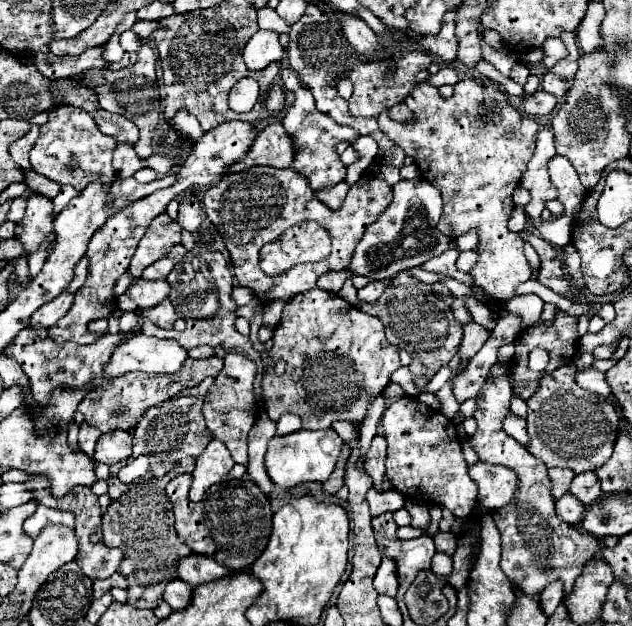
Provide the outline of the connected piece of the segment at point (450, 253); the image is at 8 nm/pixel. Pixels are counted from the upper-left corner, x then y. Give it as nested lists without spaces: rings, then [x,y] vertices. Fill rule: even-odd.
[[[446,250],[444,254],[430,258],[430,260],[428,260],[426,264],[422,264],[420,268],[422,268],[422,270],[430,270],[430,272],[438,272],[438,274],[446,274],[446,276],[450,276],[450,278],[456,278],[456,280],[464,282],[464,284],[472,284],[470,274],[462,274],[462,272],[456,270],[456,266],[454,266],[456,258],[458,258],[458,252],[456,252],[456,250]]]

